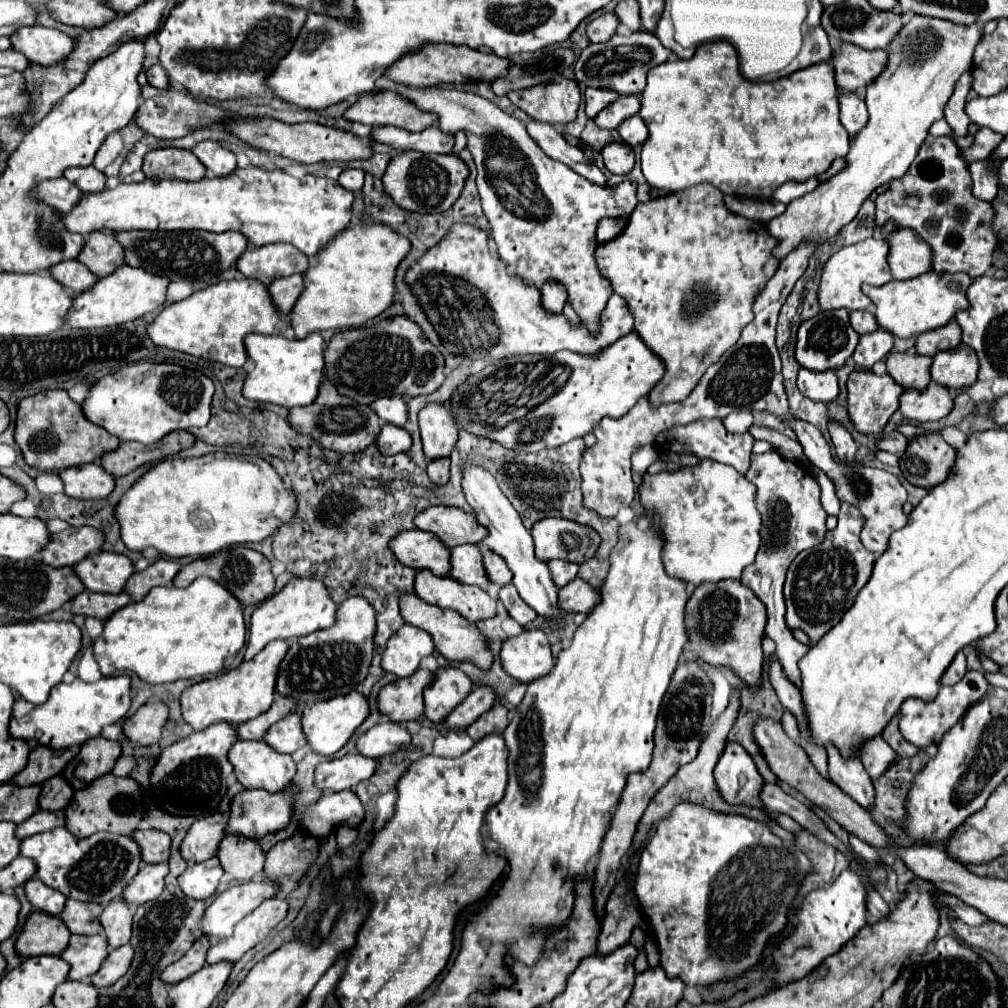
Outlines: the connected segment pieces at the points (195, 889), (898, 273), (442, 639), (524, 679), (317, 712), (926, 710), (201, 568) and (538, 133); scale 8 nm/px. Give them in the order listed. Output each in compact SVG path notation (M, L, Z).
M217 857L207 859L205 863L197 863L193 867L187 867L179 877L181 891L191 899L209 899L219 885L219 879L223 875L223 869L219 865Z
M895 229L889 239L887 263L893 279L907 281L931 269L931 251L913 229Z
M407 593L407 595L399 597L399 611L401 611L401 617L405 619L405 623L427 631L435 643L435 649L449 661L465 661L467 659L473 665L477 665L479 669L483 665L491 663L491 651L485 643L483 633L475 627L475 623L469 623L459 613L455 613L451 609L441 609L437 605L429 605L425 601L421 601L415 593Z
M533 629L509 637L501 647L503 669L519 683L529 683L553 669L553 655L545 631Z
M351 691L347 695L337 695L337 697L327 699L327 701L313 703L313 705L305 707L305 711L301 715L301 725L303 725L307 745L311 747L311 751L329 757L329 755L337 753L347 743L347 739L365 721L367 715L369 715L369 703L357 691Z
M967 671L967 675L957 685L953 685L953 687L943 685L939 689L939 695L931 703L925 703L919 699L903 701L903 705L899 709L899 717L901 717L899 729L901 729L903 737L919 749L939 743L941 737L945 735L945 731L949 731L963 717L963 713L987 693L987 689L989 689L989 683L979 671Z
M235 545L229 549L223 549L217 555L211 557L203 557L203 559L195 559L189 565L185 565L177 577L173 579L175 587L187 587L195 577L209 577L213 581L217 581L219 585L223 585L231 595L237 597L237 601L245 607L245 605L257 605L261 601L265 601L267 597L273 595L275 589L275 577L271 575L271 563L257 551L243 547L243 545Z
M531 119L527 125L527 133L535 139L535 143L551 157L551 159L557 159L565 165L569 165L575 173L583 175L585 179L597 183L597 185L605 185L605 175L597 169L595 163L591 163L583 151L575 145L571 145L563 133L559 129L555 129L553 125L549 123L541 123L541 121L535 121Z

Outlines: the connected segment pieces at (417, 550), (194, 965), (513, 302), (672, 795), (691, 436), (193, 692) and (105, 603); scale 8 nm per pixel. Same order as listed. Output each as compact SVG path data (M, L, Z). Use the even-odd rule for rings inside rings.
M401 531L389 541L393 555L411 569L429 569L435 575L449 575L449 549L427 531Z
M201 937L199 941L193 943L193 947L175 963L171 963L163 973L161 973L161 981L167 985L179 983L187 977L191 977L193 973L197 973L203 965L205 965L205 953L209 949L209 941L205 937Z
M453 223L449 233L429 251L425 251L405 273L405 283L411 287L413 295L419 301L421 311L427 315L429 323L437 331L443 347L453 353L475 359L505 359L511 355L525 355L525 353L539 353L539 355L553 355L557 351L573 351L579 355L597 355L605 347L613 345L619 337L625 337L633 331L633 317L627 313L627 305L623 299L613 293L603 309L599 323L599 333L591 333L583 323L571 323L563 313L551 313L541 303L541 291L535 285L527 285L523 279L515 275L507 275L507 265L489 253L487 233L469 223Z
M731 691L731 697L729 697L729 705L727 705L727 709L725 709L717 719L715 719L711 731L707 733L707 737L705 737L703 743L701 743L701 749L699 749L699 755L695 757L695 761L691 761L691 763L687 763L687 765L681 765L679 771L677 771L677 773L675 773L675 775L673 775L673 777L671 777L671 779L669 779L669 781L659 789L659 793L651 799L651 803L649 803L645 815L643 815L643 819L639 821L639 829L637 829L637 833L635 833L635 841L633 841L633 851L647 843L647 837L649 837L649 831L651 831L653 823L659 821L659 819L663 819L663 817L667 817L667 815L671 813L671 809L673 809L679 801L683 801L683 799L685 799L685 801L701 803L701 805L705 805L705 807L709 807L709 809L713 809L713 811L747 815L747 817L751 817L751 819L757 819L757 821L765 823L765 825L767 825L767 827L769 827L769 829L771 829L771 831L783 841L793 840L793 833L780 827L776 822L769 818L767 813L763 813L763 811L759 811L759 809L755 809L755 807L747 807L747 805L731 805L731 803L727 803L727 801L721 797L721 793L719 793L719 789L717 789L717 785L715 785L713 769L715 769L715 765L717 765L717 761L719 761L719 757L721 757L721 749L725 749L727 735L729 735L733 723L737 721L739 707L741 707L739 693L737 693L737 691Z
M699 419L695 423L689 425L681 425L675 429L677 431L677 443L679 447L667 447L669 451L677 451L677 453L693 453L699 459L713 459L725 465L735 467L739 473L747 473L749 469L749 457L751 457L751 447L753 447L753 437L749 433L743 435L735 435L725 431L721 419Z
M273 641L265 645L265 649L259 651L251 661L241 663L237 669L231 669L221 677L217 675L213 679L205 679L187 687L181 695L183 719L195 731L203 731L209 725L219 721L237 727L249 719L255 719L259 713L265 713L271 707L275 695L275 671L279 667L279 661L283 659L283 653L287 653L287 649L289 649L287 641Z
M81 591L77 597L73 597L73 599L69 601L69 605L71 605L71 613L75 613L75 615L97 617L97 619L105 621L105 619L111 617L117 609L125 607L129 601L131 601L131 597L127 597L127 593L103 595L103 593Z

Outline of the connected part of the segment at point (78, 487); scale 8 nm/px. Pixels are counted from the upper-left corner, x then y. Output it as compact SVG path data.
M87 463L59 471L65 495L73 499L101 499L115 489L115 479L99 463Z

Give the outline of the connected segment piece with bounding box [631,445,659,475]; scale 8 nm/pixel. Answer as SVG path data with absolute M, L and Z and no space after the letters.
M647 445L647 447L639 449L639 453L635 453L635 457L631 457L631 471L643 475L643 471L645 471L653 461L657 461L657 459L659 459L659 457L657 457L655 449L653 449L651 445Z

